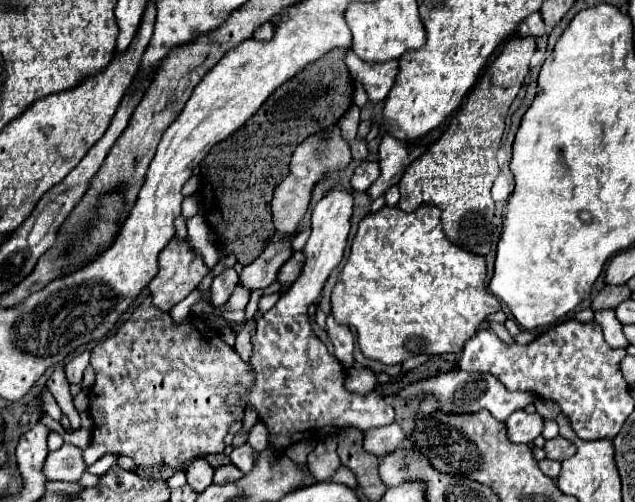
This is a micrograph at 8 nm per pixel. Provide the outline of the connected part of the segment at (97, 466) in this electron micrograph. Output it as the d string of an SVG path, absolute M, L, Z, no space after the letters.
M106 454L96 463L91 464L91 466L87 468L87 472L91 472L93 475L102 476L107 472L107 470L109 470L109 468L116 465L119 456L119 454Z

